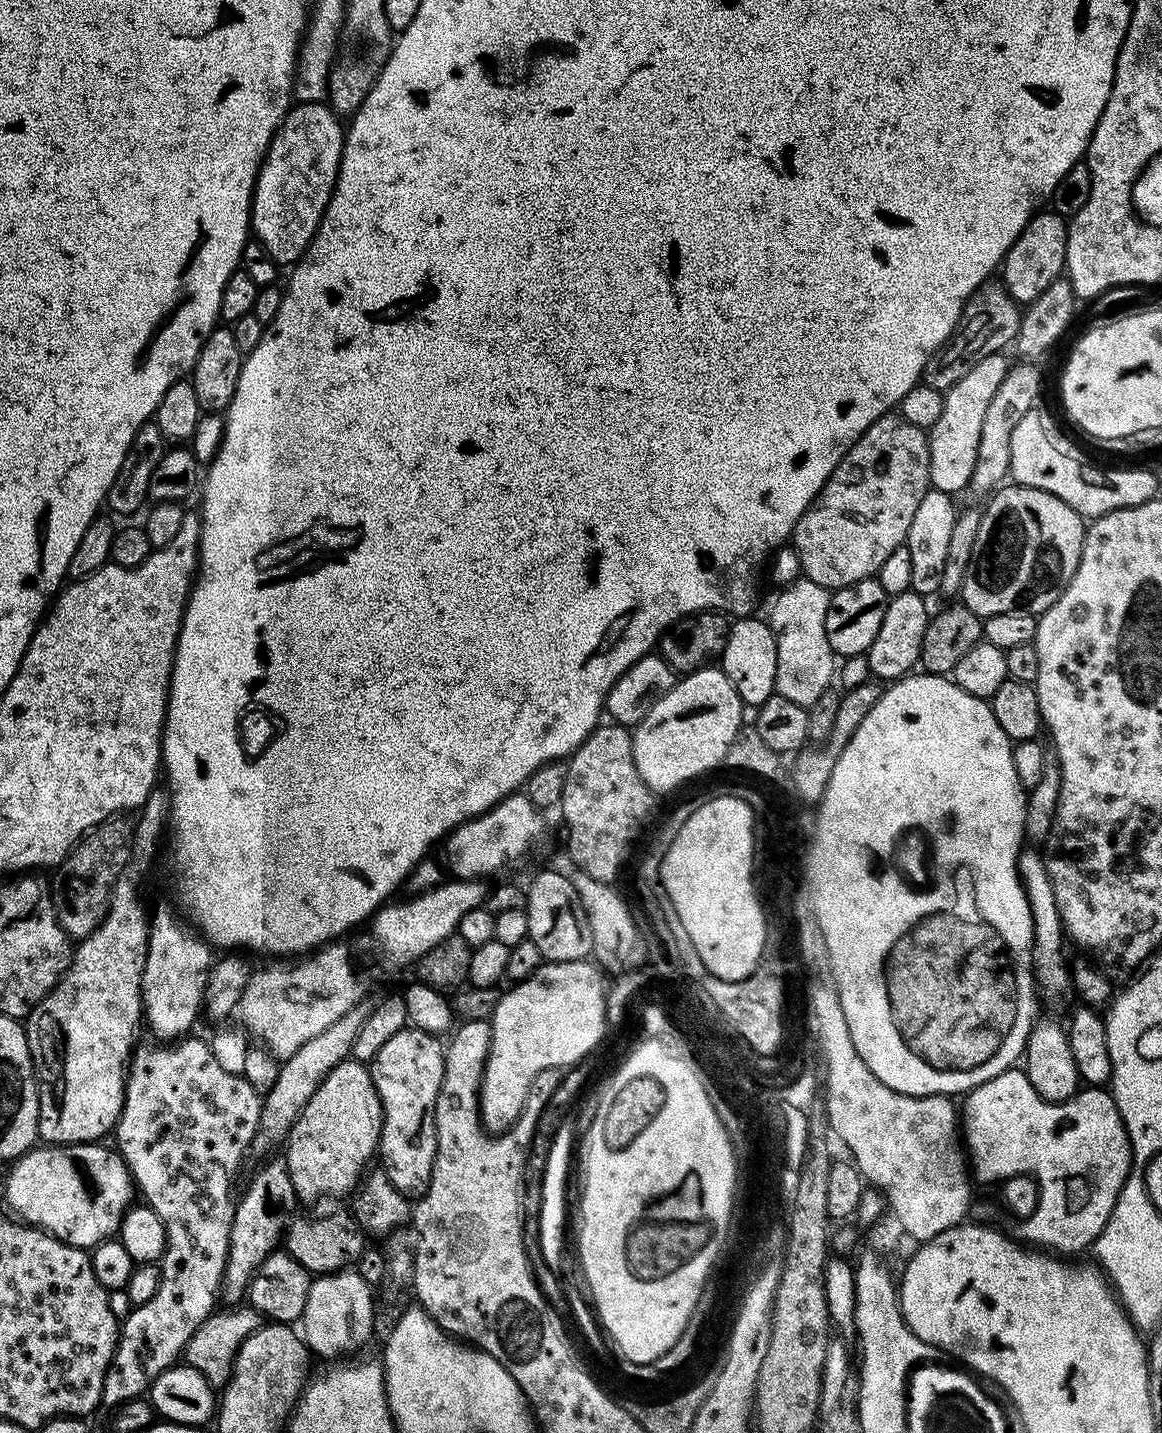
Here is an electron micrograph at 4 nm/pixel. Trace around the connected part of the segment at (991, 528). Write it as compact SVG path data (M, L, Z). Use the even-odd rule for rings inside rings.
M1006 487L993 491L992 501L983 505L977 540L960 586L961 603L980 619L1015 608L1033 614L1050 610L1074 578L1082 558L1085 517L1046 490Z

